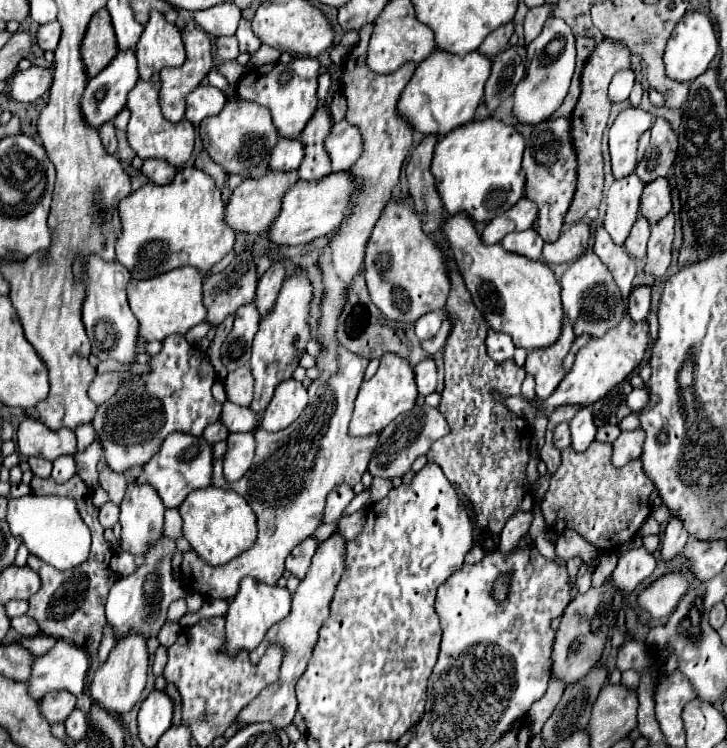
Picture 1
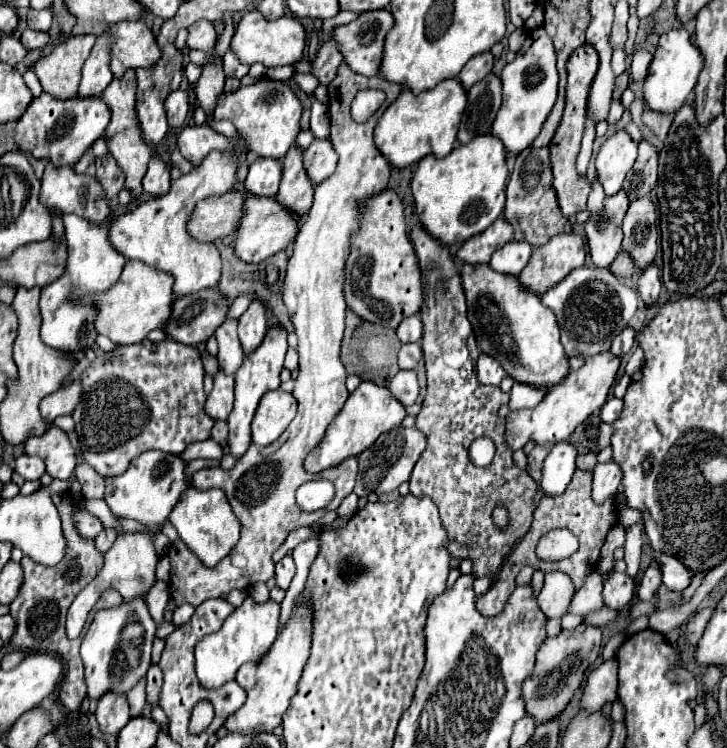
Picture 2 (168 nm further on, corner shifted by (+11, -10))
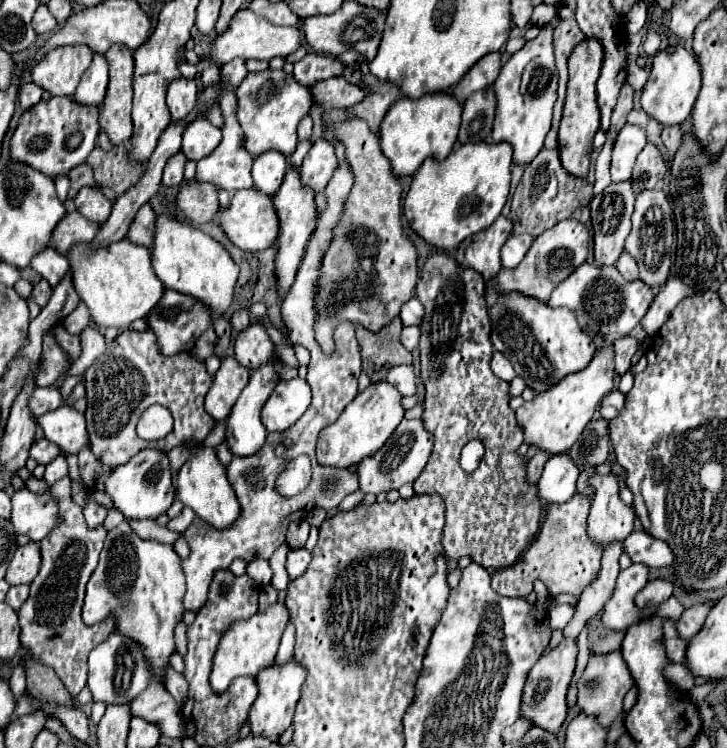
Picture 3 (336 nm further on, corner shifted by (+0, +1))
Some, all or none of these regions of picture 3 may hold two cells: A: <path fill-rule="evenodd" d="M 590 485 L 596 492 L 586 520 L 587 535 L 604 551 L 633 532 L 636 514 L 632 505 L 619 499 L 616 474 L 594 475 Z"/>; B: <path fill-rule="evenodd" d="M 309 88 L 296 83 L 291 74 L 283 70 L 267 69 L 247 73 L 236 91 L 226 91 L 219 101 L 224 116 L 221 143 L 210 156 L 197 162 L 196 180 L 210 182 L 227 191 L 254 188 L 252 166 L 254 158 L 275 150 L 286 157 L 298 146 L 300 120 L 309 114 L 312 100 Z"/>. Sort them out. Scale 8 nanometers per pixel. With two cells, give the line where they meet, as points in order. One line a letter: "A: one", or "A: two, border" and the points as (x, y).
A: one
B: two, border (235, 91), (235, 118), (242, 129), (242, 145), (253, 159)

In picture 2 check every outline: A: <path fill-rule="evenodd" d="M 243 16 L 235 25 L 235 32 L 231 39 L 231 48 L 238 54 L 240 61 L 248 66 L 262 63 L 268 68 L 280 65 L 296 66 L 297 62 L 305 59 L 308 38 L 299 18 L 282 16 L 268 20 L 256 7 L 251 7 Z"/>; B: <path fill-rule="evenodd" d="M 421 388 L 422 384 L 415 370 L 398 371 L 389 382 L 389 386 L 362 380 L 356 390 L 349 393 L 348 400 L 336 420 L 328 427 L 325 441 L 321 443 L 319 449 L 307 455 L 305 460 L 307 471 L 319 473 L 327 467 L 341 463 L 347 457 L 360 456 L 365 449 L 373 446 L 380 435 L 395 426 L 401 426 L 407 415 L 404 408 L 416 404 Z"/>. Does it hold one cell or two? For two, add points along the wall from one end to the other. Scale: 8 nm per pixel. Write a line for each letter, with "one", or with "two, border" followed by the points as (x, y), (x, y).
A: one
B: two, border (389, 386), (388, 389), (391, 394), (405, 406)

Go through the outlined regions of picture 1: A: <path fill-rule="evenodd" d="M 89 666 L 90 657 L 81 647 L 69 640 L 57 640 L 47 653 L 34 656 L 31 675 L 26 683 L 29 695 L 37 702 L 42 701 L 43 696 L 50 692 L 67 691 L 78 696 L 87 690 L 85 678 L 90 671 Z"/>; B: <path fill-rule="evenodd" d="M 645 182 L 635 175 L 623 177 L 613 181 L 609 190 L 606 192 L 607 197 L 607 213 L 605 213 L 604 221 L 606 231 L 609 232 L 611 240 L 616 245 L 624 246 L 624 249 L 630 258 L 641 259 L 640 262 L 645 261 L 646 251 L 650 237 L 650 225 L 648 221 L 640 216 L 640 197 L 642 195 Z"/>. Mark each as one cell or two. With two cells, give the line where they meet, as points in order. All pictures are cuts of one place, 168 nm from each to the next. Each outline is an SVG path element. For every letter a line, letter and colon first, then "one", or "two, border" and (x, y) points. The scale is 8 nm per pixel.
A: one
B: two, border (639, 215), (630, 228), (630, 232), (624, 240), (624, 245)

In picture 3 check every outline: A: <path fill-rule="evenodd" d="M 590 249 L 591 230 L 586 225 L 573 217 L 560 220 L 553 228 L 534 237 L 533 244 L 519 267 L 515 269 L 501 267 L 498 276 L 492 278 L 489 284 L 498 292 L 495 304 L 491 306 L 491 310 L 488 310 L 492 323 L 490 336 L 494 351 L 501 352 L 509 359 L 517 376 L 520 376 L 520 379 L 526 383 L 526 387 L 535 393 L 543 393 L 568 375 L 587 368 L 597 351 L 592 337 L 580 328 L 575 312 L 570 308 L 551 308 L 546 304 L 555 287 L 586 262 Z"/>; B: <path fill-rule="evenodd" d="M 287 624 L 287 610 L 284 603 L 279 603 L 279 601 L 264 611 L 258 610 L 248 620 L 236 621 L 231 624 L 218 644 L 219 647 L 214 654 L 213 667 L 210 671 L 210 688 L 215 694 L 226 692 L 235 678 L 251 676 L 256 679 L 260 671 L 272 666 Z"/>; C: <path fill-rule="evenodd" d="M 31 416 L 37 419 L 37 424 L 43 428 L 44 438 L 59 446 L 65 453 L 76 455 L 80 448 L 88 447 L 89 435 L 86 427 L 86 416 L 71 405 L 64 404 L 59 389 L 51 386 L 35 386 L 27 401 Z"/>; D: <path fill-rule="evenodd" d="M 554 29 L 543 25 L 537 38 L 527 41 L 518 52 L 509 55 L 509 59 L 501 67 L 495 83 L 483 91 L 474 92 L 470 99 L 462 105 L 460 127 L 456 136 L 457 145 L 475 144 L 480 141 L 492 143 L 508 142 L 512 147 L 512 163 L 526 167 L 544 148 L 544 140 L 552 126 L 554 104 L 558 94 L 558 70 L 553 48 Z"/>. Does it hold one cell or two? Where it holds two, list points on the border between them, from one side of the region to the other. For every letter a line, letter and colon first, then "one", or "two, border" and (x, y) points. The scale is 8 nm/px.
A: two, border (498, 293), (518, 292), (545, 303)
B: one
C: two, border (63, 404), (46, 411), (37, 419)
D: two, border (492, 84), (491, 90), (494, 93), (495, 106), (489, 136), (491, 140)

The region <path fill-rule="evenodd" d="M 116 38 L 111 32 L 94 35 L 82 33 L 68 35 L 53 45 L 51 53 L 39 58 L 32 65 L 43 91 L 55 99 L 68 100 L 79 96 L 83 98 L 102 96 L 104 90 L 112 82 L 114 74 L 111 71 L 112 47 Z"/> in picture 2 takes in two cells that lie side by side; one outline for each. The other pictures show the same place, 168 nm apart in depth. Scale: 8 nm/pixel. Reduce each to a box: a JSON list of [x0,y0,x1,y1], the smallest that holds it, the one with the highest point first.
[[77,32,116,98],[32,35,97,100]]

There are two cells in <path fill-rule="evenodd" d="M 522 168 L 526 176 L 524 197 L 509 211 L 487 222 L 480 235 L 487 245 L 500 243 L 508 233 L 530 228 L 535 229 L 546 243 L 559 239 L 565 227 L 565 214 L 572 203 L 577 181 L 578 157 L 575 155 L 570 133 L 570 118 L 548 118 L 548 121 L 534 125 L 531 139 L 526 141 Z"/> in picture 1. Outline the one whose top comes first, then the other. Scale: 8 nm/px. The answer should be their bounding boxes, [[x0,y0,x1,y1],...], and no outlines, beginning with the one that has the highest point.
[[522,118,578,243],[480,196,537,245]]

